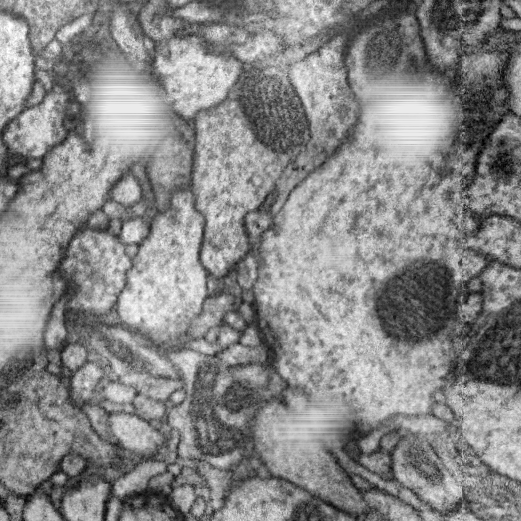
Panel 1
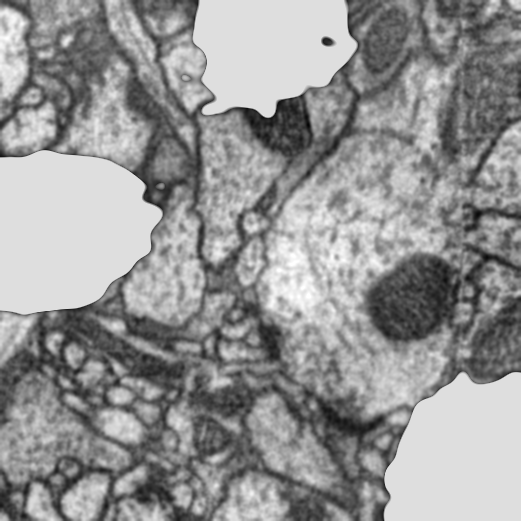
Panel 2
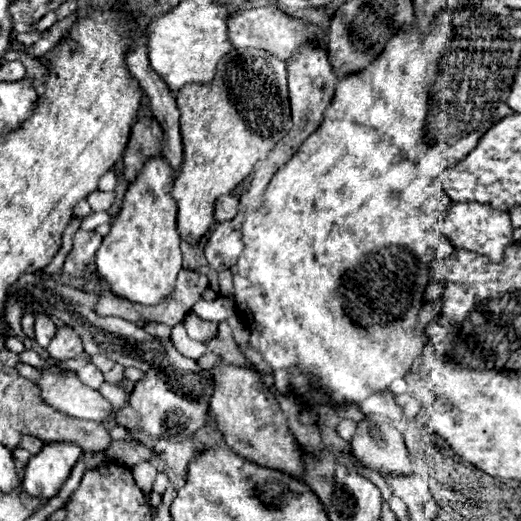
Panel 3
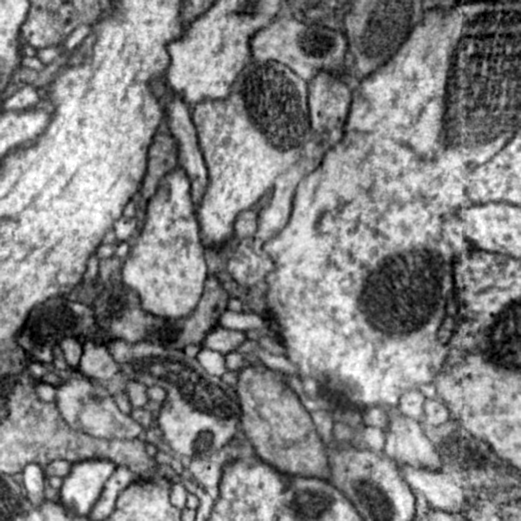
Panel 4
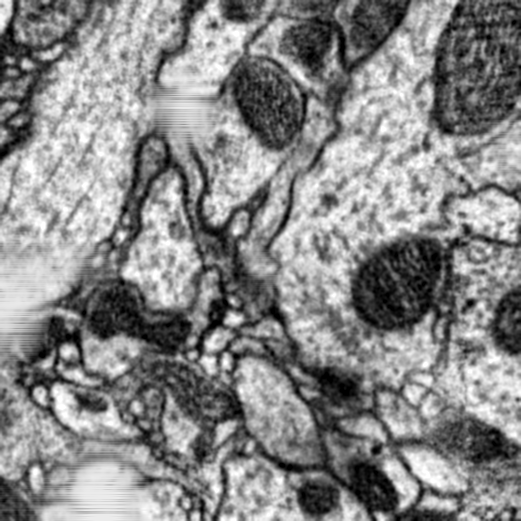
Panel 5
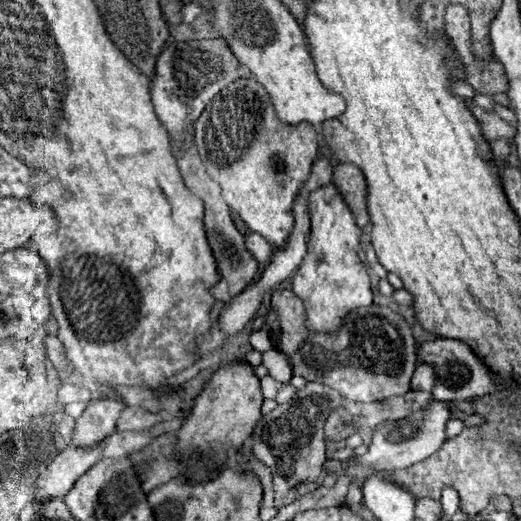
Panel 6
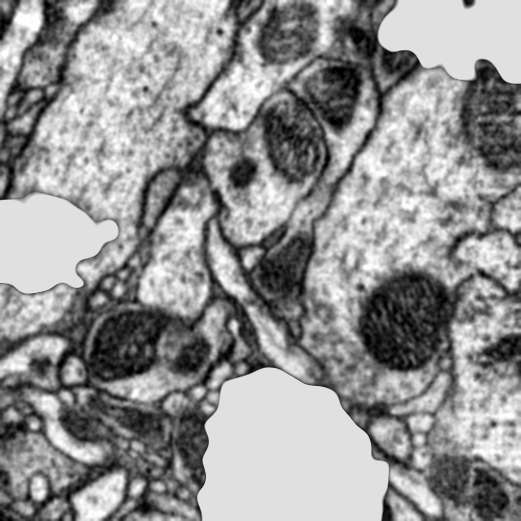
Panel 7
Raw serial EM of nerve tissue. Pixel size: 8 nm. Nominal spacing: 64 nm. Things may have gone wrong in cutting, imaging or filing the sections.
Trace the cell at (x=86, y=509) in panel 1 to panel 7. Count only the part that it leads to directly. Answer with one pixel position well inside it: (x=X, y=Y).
(x=93, y=504)

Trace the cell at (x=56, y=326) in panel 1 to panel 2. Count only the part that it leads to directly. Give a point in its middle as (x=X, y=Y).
(x=54, y=341)

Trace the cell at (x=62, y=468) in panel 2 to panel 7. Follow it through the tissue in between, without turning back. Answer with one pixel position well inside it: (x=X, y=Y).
(x=55, y=510)

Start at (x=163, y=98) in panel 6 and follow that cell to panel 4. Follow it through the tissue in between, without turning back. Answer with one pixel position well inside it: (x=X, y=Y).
(x=306, y=49)

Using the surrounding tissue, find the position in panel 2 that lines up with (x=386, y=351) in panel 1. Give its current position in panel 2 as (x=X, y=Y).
(x=386, y=351)

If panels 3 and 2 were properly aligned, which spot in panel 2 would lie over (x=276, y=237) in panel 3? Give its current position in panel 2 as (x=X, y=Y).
(x=300, y=251)

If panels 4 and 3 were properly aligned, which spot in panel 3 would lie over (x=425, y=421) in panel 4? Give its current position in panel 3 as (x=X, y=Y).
(x=393, y=413)

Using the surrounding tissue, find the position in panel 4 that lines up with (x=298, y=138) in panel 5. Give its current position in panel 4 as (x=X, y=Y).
(x=305, y=140)

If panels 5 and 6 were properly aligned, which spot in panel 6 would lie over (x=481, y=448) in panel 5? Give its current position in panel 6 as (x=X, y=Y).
(x=4, y=463)

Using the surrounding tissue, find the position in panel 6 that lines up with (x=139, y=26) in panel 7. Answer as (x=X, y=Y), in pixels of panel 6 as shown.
(x=395, y=24)

